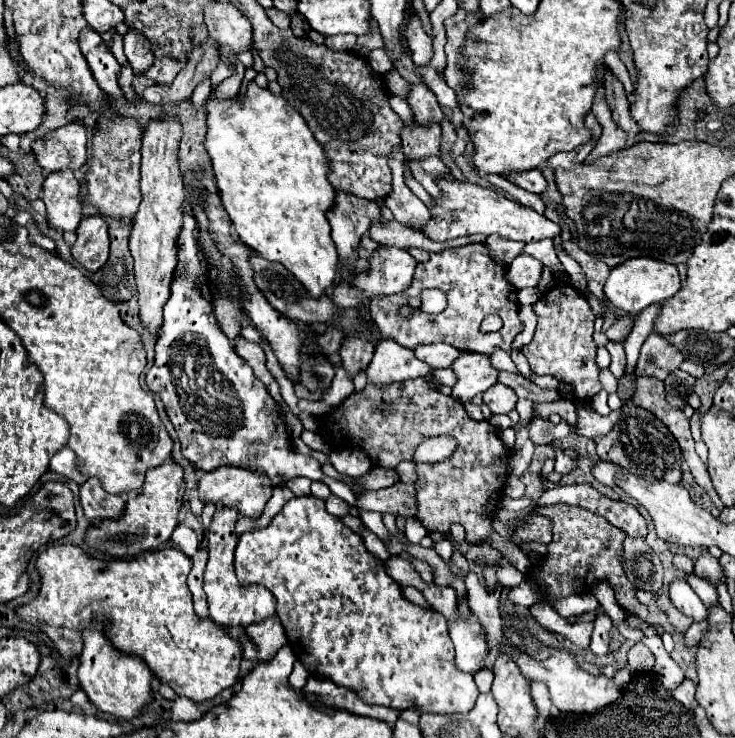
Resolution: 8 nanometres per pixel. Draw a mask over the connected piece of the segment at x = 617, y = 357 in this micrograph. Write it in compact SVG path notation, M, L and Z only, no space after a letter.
M609 343L607 351L611 353L611 365L609 371L615 375L615 379L621 379L625 375L625 367L627 367L627 359L625 359L625 351L621 343Z

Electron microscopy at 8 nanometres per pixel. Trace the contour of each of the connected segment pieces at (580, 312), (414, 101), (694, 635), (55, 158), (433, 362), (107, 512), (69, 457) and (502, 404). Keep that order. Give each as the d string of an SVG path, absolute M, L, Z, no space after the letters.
M555 283L543 297L533 303L533 311L537 315L537 329L533 341L525 345L523 355L527 357L535 375L551 375L559 381L565 381L573 387L575 401L589 401L593 395L601 391L601 383L597 379L599 367L595 363L597 345L593 343L593 311L585 299L585 295L573 289L569 283Z
M411 85L411 93L407 97L407 103L411 105L419 125L431 125L433 121L441 123L445 117L441 105L437 103L435 93L431 93L425 85Z
M705 621L701 623L701 625L691 625L689 629L687 629L687 645L697 645L699 641L701 641L701 637L705 635L705 631L707 631L707 625L705 625Z
M69 123L37 139L33 145L37 163L47 171L61 171L85 165L87 161L87 135L81 123Z
M433 343L433 345L417 345L417 349L413 349L415 357L429 363L431 367L451 367L453 359L461 355L461 351L453 349L447 343Z
M95 477L81 485L79 499L89 519L115 519L123 513L125 507L125 497L109 495Z
M63 447L55 457L51 457L51 471L61 473L61 475L65 475L67 479L73 479L75 483L81 485L87 477L81 475L81 473L77 473L73 459L75 459L75 453L69 451L69 447Z
M497 383L483 393L483 403L491 409L491 413L509 413L517 403L517 395L507 385Z

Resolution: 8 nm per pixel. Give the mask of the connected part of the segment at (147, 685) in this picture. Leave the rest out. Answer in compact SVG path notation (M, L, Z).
M101 617L93 621L93 625L85 631L83 653L79 665L79 683L87 693L89 701L103 713L115 715L119 719L135 719L143 713L143 709L151 703L151 679L153 673L139 657L119 653L103 635Z

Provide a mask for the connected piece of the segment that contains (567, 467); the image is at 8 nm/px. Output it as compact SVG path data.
M557 451L557 457L555 457L555 471L561 473L561 475L565 475L565 473L569 473L571 469L573 469L573 459L567 457L565 453Z

